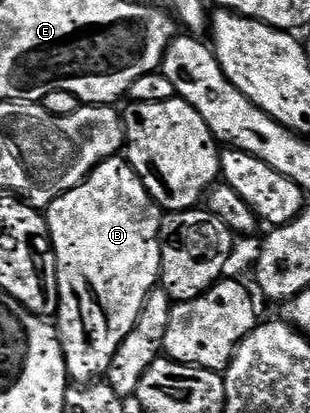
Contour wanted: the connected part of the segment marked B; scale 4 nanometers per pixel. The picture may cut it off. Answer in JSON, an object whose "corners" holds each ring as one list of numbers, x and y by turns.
{"corners":[[117,155,98,164,73,190,58,196,45,210,45,215,57,266,59,341,68,377,82,386,106,377,109,362,113,362,113,354,117,354,117,346,125,342,125,334,133,330,145,306,145,298,159,284,159,231,164,213,145,190,130,162]]}

